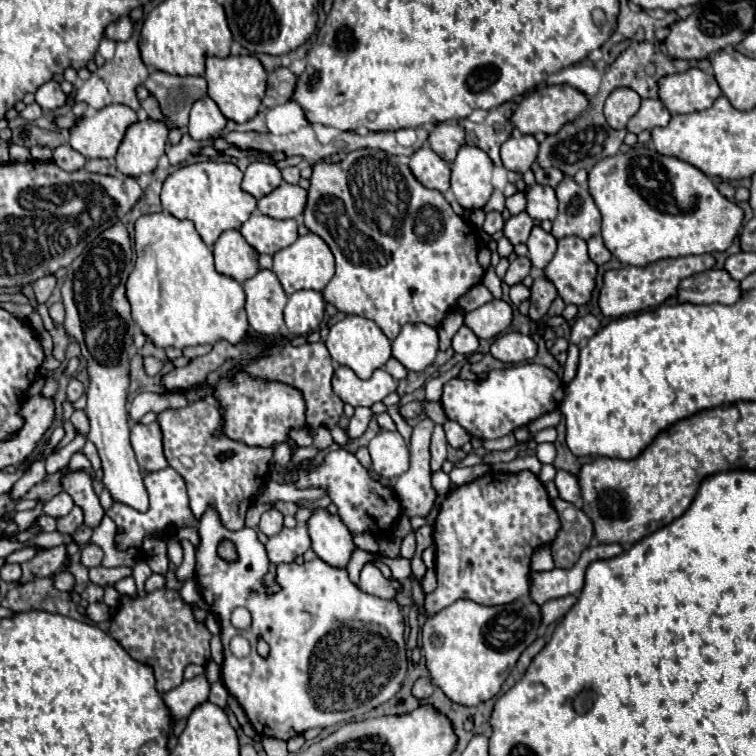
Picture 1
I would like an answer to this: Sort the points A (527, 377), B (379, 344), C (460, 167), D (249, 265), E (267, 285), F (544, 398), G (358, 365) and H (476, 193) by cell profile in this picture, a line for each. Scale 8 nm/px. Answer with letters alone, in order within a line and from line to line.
A F
B G
C H
D
E

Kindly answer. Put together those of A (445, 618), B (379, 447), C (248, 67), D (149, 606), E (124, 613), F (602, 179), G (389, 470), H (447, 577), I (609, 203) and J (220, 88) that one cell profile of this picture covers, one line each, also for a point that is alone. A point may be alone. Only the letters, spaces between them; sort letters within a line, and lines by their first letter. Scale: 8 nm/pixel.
A
B G
C J
D E
F I
H

